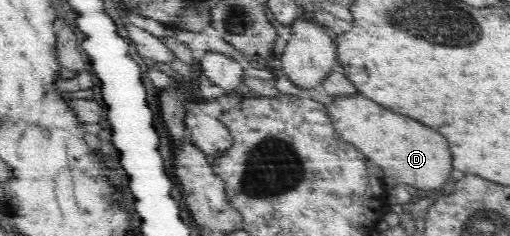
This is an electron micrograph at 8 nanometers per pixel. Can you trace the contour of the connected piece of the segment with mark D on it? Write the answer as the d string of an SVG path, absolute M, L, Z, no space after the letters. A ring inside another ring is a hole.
M362 93L341 94L325 105L334 130L344 142L360 150L368 160L379 165L385 177L391 177L398 185L412 185L421 193L451 186L452 153L444 137L410 117L382 109L378 103Z

